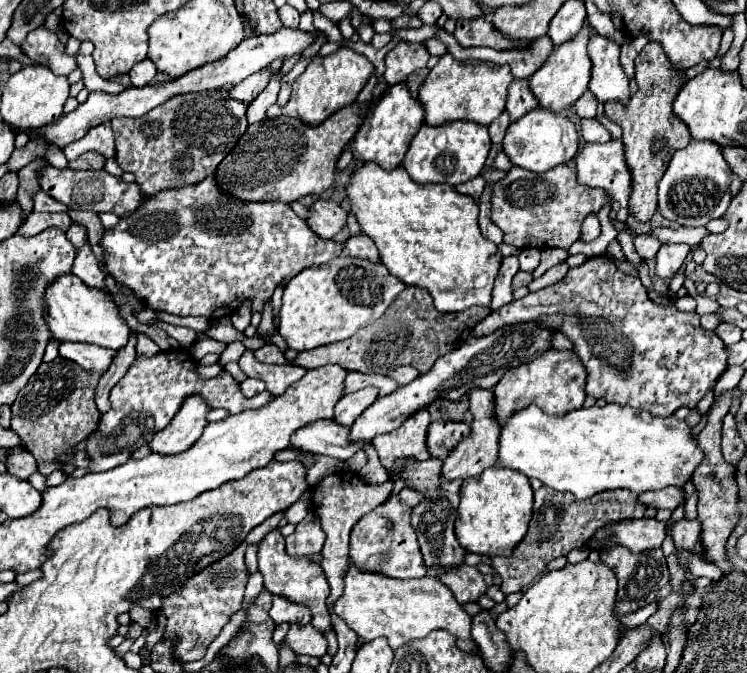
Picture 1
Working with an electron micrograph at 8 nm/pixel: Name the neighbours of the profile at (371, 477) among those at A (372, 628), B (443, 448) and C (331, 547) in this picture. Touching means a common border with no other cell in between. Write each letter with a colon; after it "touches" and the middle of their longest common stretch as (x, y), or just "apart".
A: apart
B: apart
C: touches (372, 483)

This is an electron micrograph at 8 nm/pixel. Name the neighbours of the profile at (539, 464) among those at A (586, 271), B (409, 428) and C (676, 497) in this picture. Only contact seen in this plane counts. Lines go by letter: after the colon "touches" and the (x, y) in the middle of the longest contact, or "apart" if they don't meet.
A: touches (640, 408)
B: apart
C: touches (661, 488)

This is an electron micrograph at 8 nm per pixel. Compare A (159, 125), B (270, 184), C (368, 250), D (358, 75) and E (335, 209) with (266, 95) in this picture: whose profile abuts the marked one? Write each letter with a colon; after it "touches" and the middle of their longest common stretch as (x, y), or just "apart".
A: touches (246, 114)
B: touches (258, 122)
C: apart
D: touches (269, 107)
E: apart

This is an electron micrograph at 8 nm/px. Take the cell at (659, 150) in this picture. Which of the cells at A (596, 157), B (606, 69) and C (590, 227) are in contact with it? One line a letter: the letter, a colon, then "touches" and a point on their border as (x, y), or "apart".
A: touches (630, 172)
B: touches (619, 102)
C: apart

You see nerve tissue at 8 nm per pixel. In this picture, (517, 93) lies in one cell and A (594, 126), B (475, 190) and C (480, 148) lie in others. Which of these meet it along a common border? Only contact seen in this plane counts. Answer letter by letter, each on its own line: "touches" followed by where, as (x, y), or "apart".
A: apart
B: apart
C: apart

